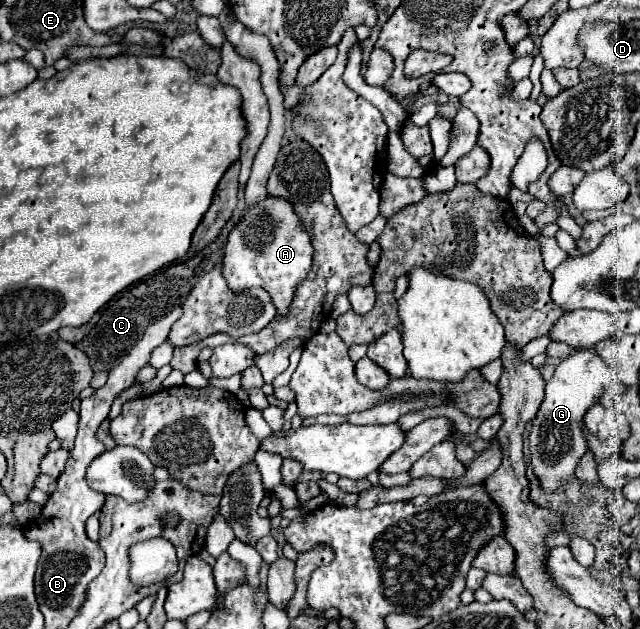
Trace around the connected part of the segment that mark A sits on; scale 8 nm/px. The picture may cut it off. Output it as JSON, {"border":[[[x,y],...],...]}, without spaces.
{"border":[[[267,196],[245,216],[241,216],[231,230],[223,256],[223,276],[233,290],[245,290],[253,286],[265,288],[273,298],[277,314],[285,314],[293,300],[295,284],[307,276],[311,260],[311,238],[301,226],[299,216],[293,212],[293,206],[287,200],[275,200]]]}

